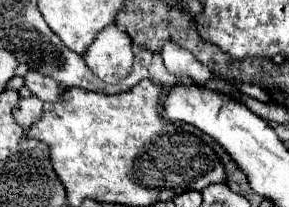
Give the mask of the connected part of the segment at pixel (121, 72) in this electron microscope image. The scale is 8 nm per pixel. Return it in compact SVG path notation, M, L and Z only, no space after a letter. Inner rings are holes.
M114 24L102 28L98 36L94 36L94 42L84 54L86 66L106 84L116 84L122 78L126 78L132 60L134 60L132 40L126 32L122 32ZM104 44L114 44L114 46L102 48Z

